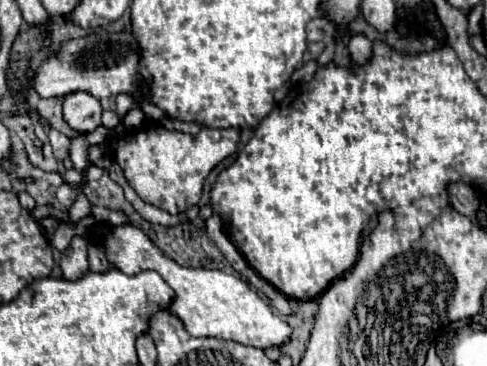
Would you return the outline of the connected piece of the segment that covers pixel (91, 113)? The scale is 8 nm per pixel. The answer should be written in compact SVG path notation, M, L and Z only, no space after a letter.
M72 92L62 102L62 114L70 128L78 132L94 132L100 126L102 106L88 92Z

